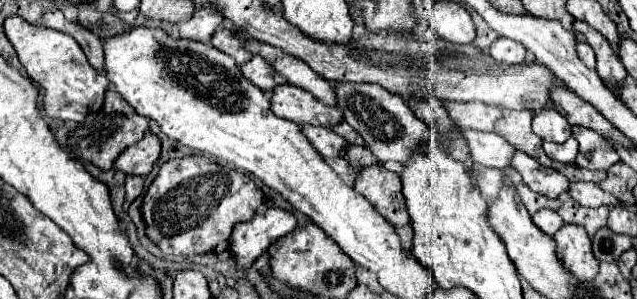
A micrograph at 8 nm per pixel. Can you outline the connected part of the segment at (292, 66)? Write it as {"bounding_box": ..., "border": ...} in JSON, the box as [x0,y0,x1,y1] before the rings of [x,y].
{"bounding_box":[245,39,335,105],"border":[[[247,39],[245,43],[253,53],[271,61],[275,71],[281,73],[287,83],[293,83],[293,85],[299,85],[301,89],[307,89],[319,101],[323,101],[327,105],[335,105],[335,93],[333,93],[331,83],[325,81],[323,77],[319,77],[305,61],[301,61],[297,57],[291,57],[291,55],[283,53],[281,49],[275,49],[271,45],[255,41],[255,39]]]}

